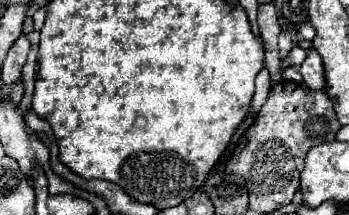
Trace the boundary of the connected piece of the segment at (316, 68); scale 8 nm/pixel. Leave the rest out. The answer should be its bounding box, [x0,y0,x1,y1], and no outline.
[300,50,324,90]

